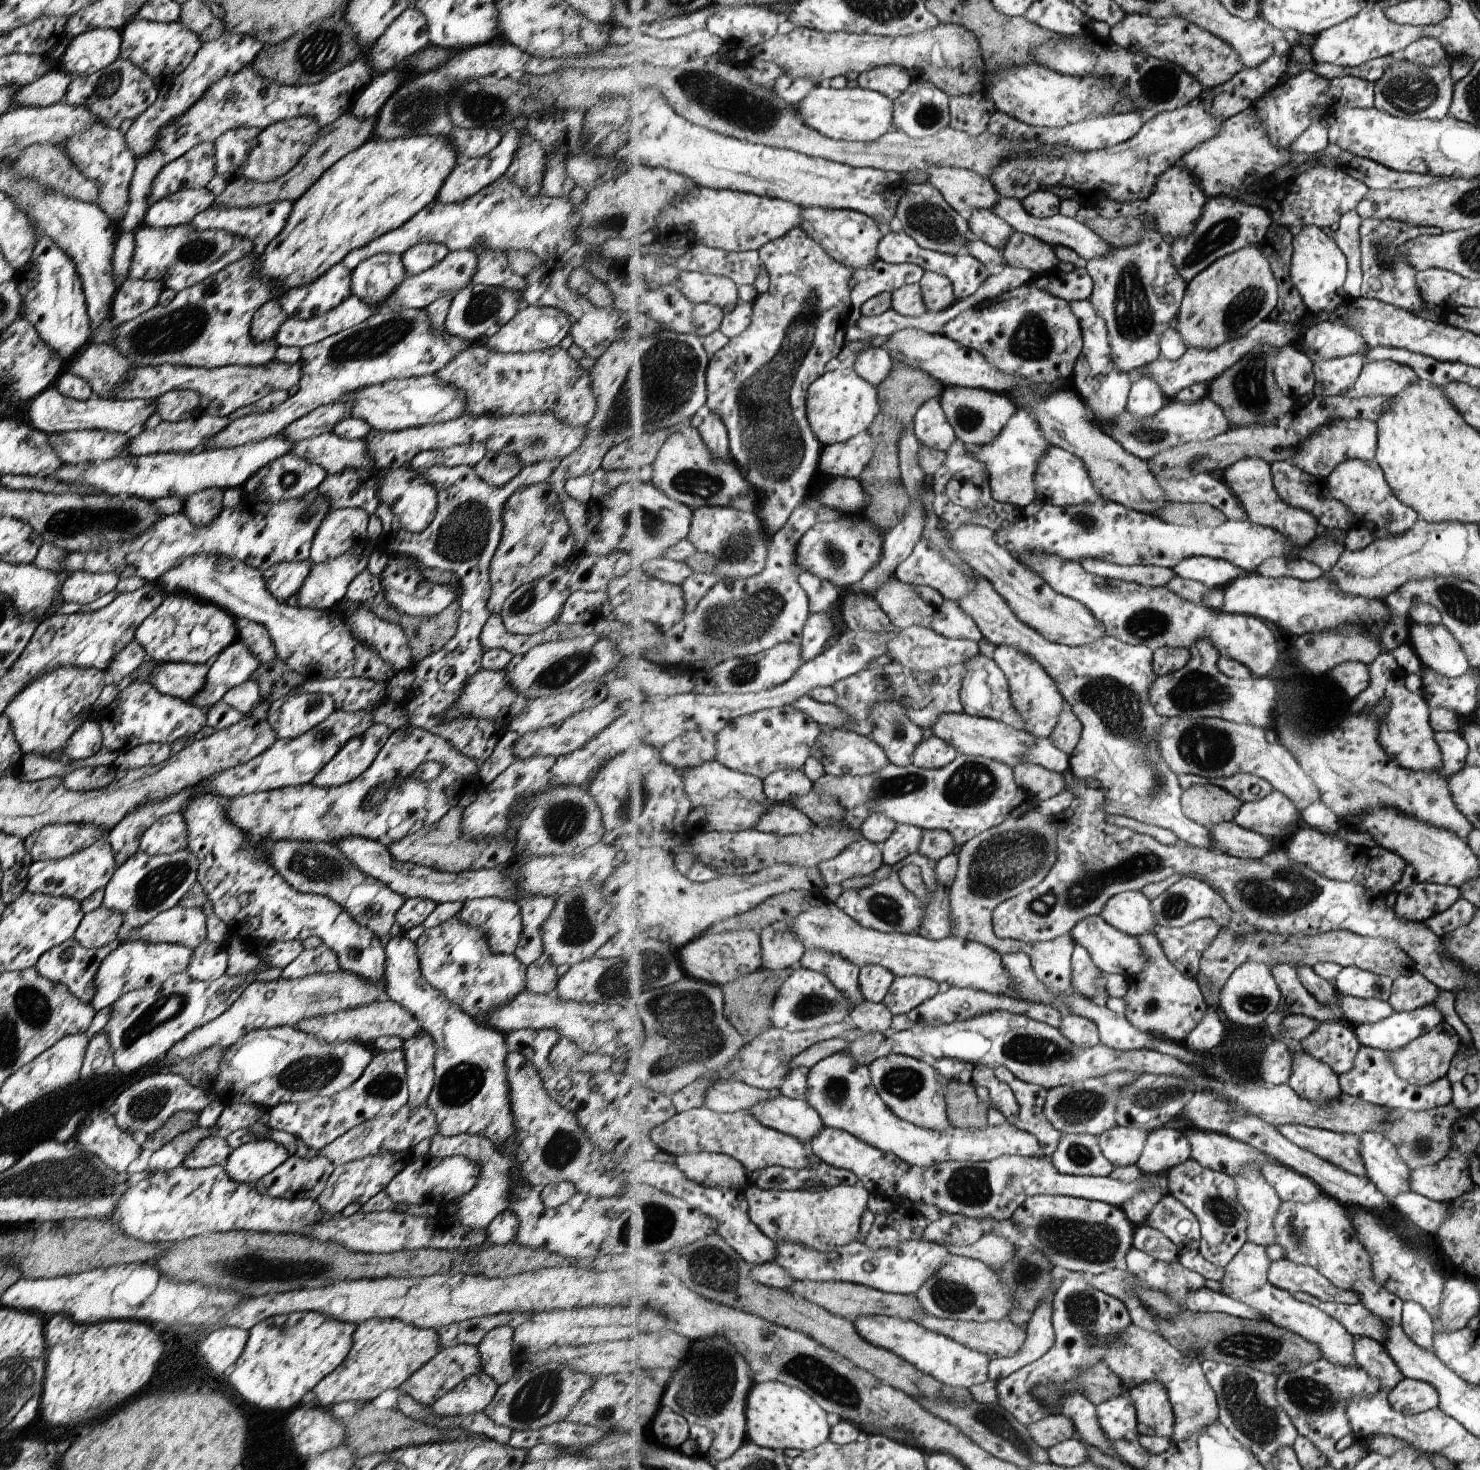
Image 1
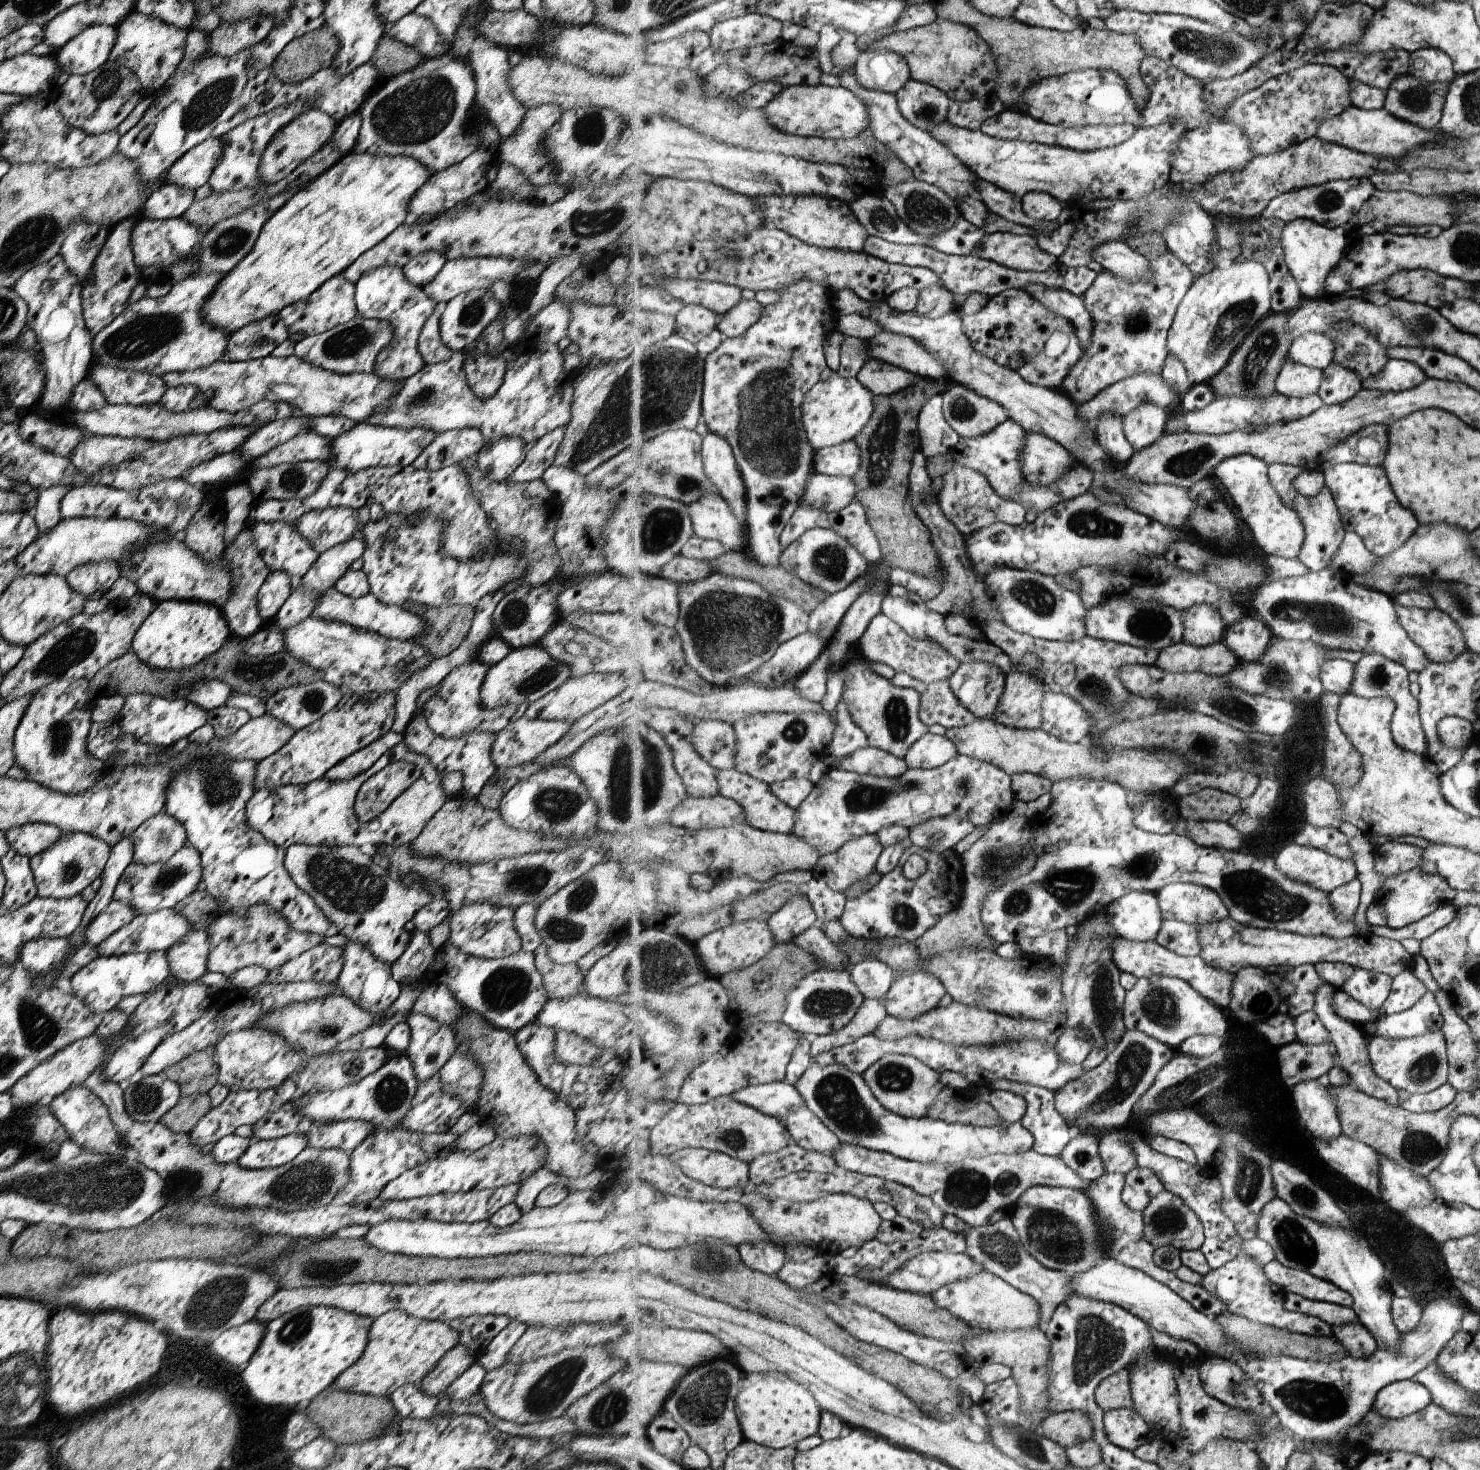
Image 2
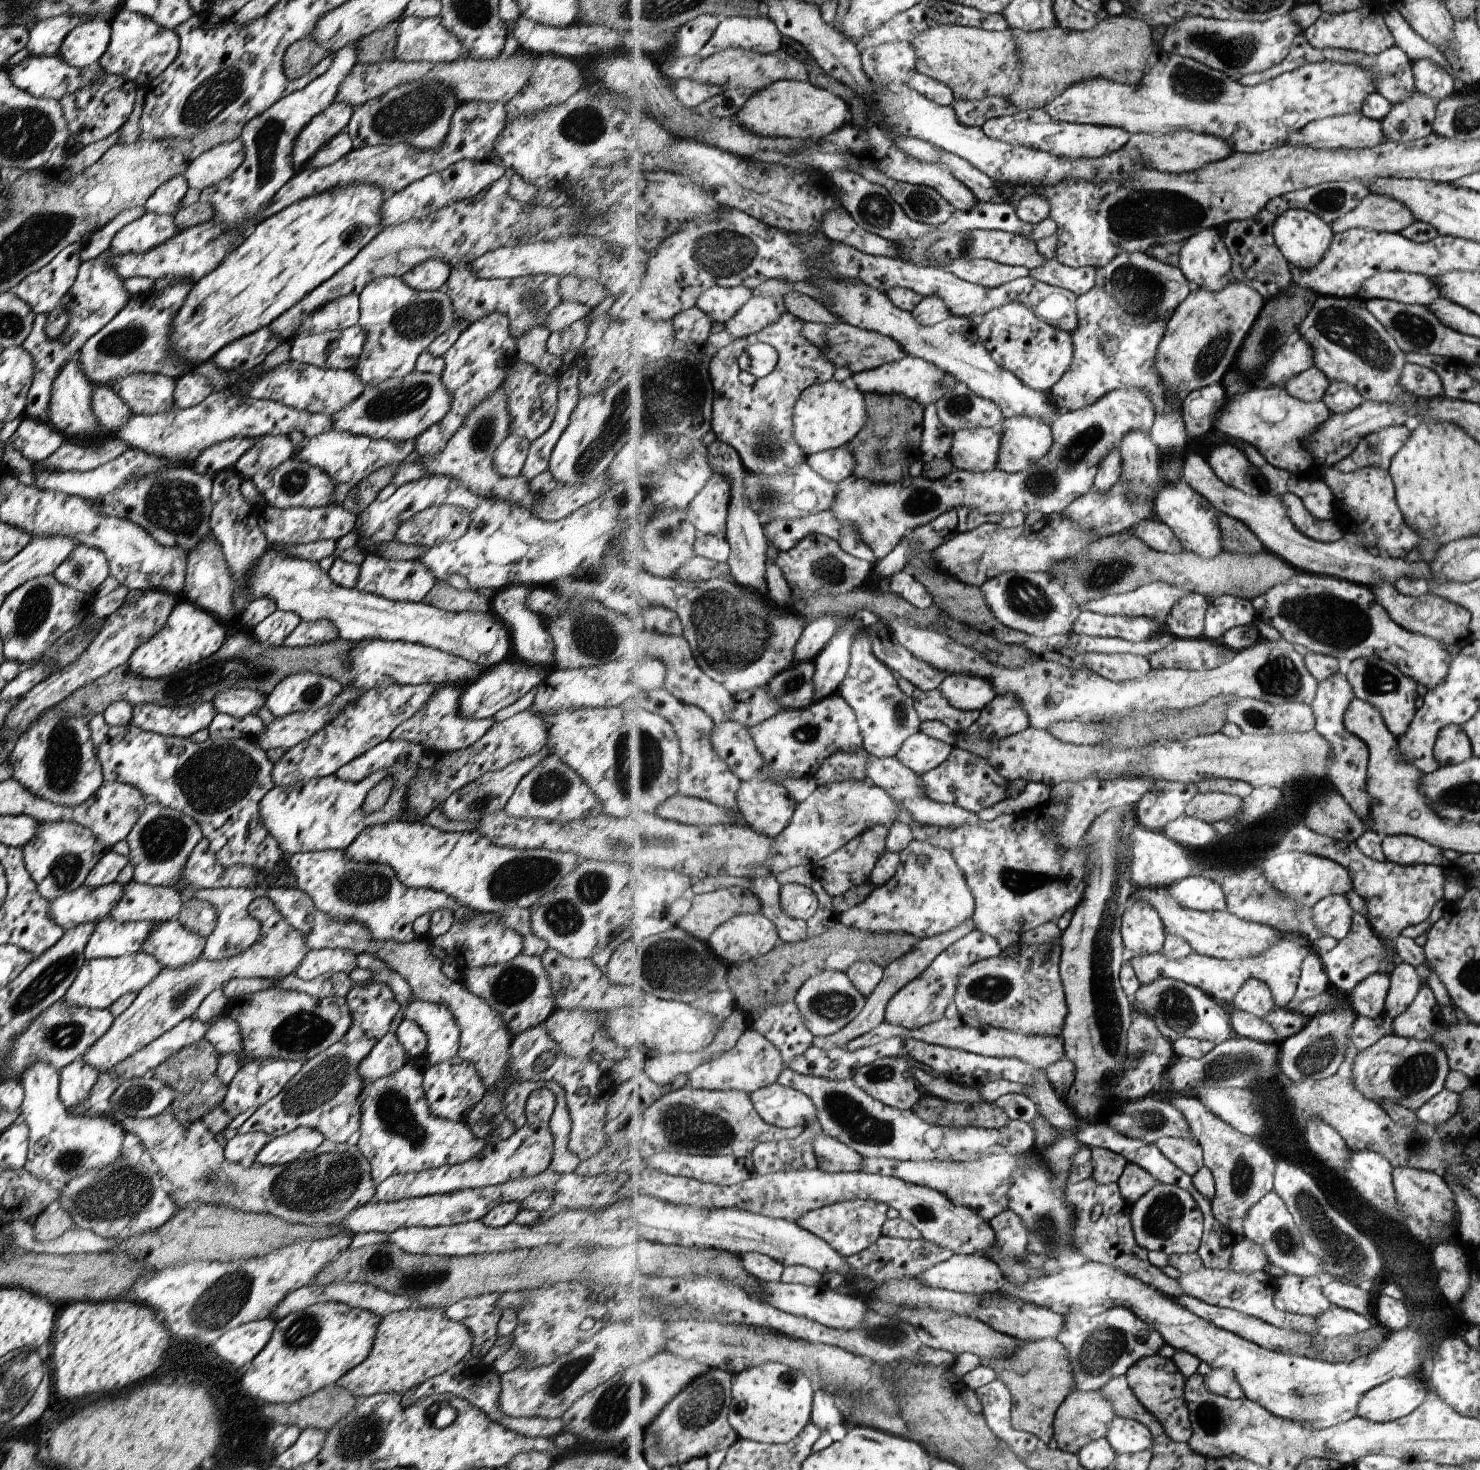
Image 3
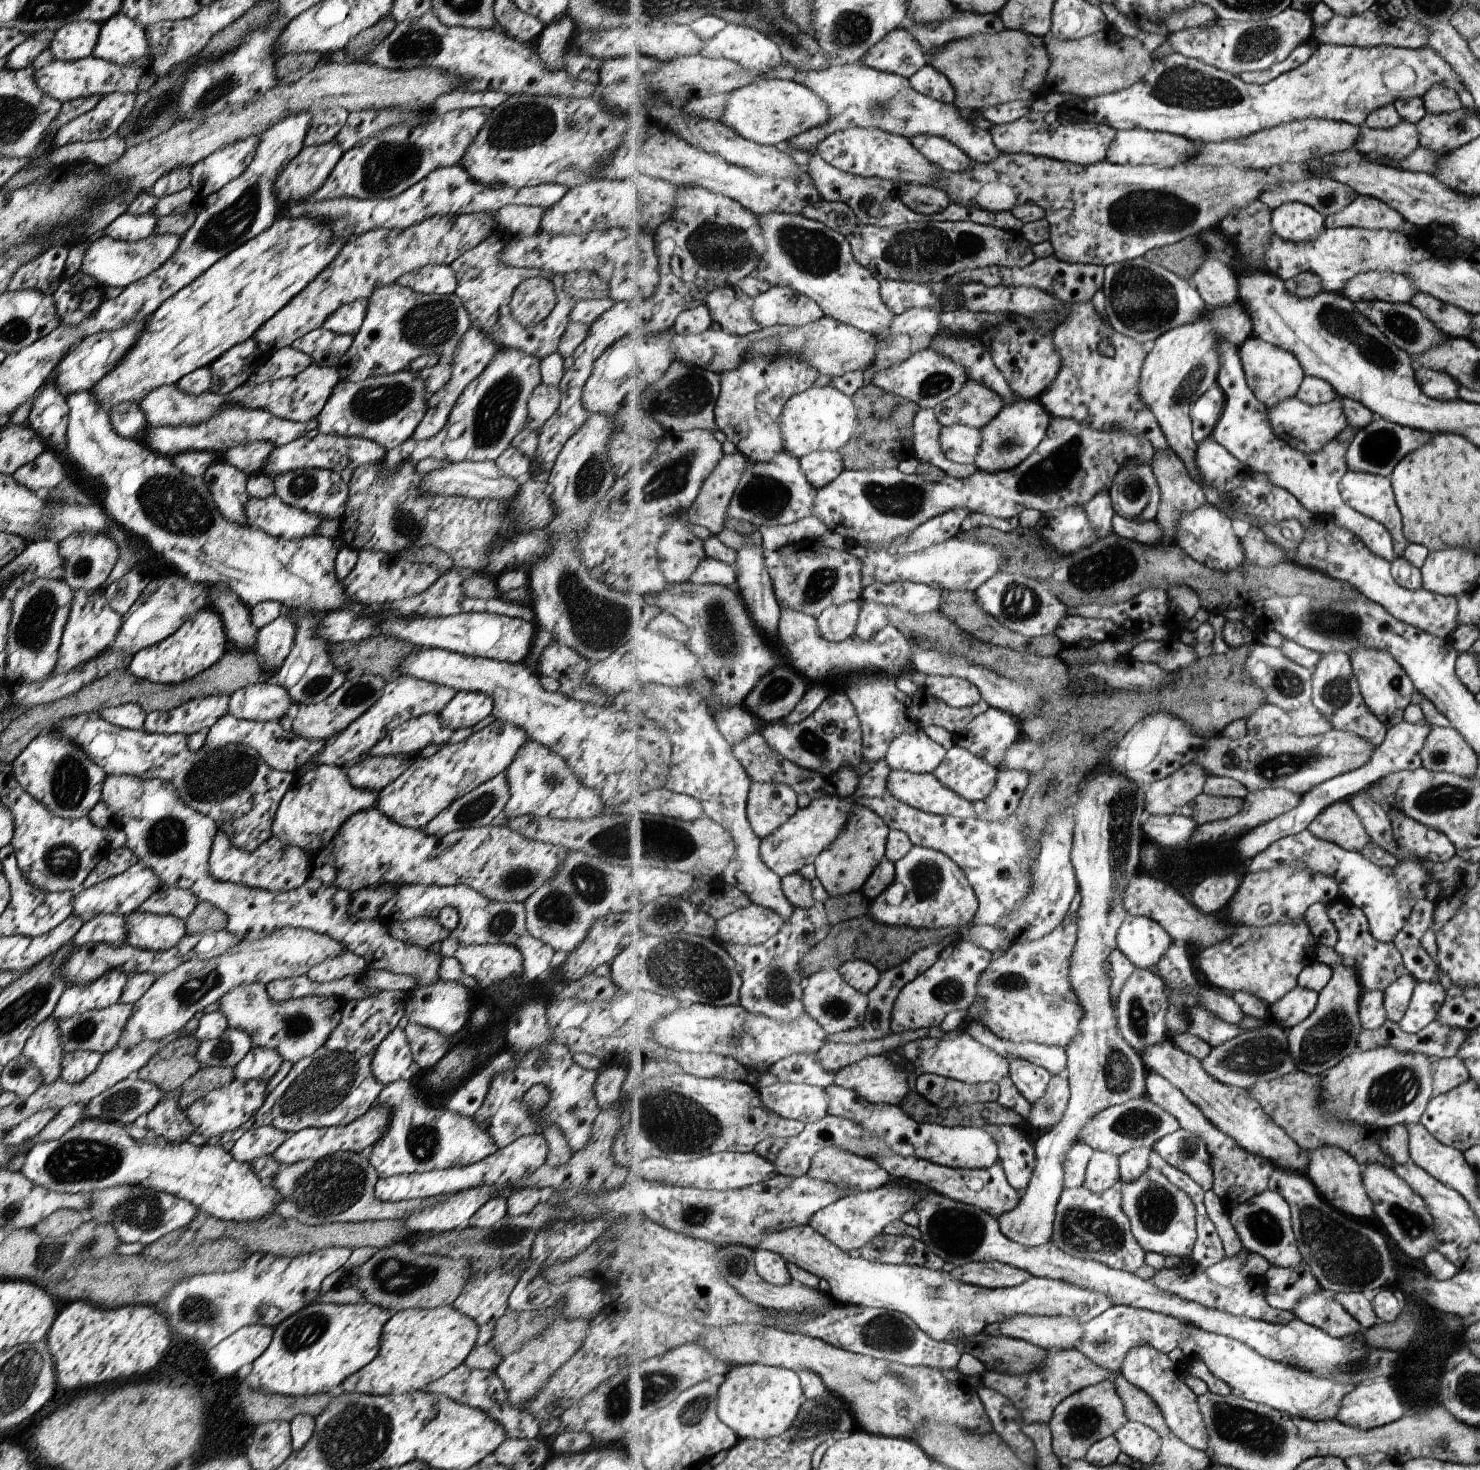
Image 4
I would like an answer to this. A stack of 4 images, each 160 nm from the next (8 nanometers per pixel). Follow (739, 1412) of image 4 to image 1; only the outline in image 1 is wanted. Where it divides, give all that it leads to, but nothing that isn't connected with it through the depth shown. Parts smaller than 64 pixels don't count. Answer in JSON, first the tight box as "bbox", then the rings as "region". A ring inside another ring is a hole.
{"bbox":[746,1381,832,1450],"region":[[[781,1381],[754,1382],[746,1402],[746,1438],[762,1447],[787,1450],[811,1450],[827,1442],[832,1425],[829,1414],[806,1392]]]}

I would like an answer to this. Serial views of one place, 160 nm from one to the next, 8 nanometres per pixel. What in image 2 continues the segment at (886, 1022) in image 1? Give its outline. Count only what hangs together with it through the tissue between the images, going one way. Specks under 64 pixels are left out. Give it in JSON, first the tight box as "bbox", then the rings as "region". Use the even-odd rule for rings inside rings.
{"bbox":[811,998,888,1060],"region":[[[865,998],[858,1015],[846,1027],[828,1035],[813,1037],[811,1054],[813,1060],[831,1049],[854,1043],[867,1035],[875,1034],[879,1024],[886,1019],[888,1010],[882,999]]]}

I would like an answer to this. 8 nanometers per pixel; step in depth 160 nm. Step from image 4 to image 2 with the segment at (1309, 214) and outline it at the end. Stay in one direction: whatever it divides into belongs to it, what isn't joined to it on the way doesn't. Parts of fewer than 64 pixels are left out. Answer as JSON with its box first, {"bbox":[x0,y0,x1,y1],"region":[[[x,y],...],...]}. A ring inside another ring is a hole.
{"bbox":[1282,218,1351,300],"region":[[[1298,218],[1283,229],[1282,243],[1288,267],[1296,278],[1305,300],[1328,298],[1326,282],[1335,274],[1342,256],[1351,242],[1351,233],[1346,227],[1330,227],[1315,219]]]}

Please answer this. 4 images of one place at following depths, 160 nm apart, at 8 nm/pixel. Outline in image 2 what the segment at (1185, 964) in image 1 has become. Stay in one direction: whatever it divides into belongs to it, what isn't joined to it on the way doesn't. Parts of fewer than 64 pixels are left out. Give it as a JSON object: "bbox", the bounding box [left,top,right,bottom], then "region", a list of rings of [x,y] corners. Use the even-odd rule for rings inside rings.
{"bbox":[1156,919,1202,957],"region":[[[1166,919],[1156,941],[1177,954],[1188,957],[1199,956],[1202,951],[1200,926],[1185,921]]]}

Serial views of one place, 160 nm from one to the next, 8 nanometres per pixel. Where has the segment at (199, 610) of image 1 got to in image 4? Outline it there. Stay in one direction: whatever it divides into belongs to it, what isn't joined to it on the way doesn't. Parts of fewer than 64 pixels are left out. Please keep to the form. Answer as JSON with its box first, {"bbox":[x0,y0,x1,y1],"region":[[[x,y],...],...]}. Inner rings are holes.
{"bbox":[127,608,228,684],"region":[[[205,608],[187,617],[175,632],[163,640],[138,650],[130,658],[127,669],[136,679],[175,684],[189,680],[197,673],[215,665],[228,647],[219,615],[211,608]]]}

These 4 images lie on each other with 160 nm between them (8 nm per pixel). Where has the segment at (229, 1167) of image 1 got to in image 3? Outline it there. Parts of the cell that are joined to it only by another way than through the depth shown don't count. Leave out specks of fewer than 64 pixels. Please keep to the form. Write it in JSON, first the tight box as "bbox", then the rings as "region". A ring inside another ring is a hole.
{"bbox":[254,1127,324,1165],"region":[[[297,1127],[284,1135],[272,1137],[254,1158],[262,1165],[282,1165],[295,1160],[299,1155],[311,1152],[324,1140],[324,1136],[311,1127]]]}

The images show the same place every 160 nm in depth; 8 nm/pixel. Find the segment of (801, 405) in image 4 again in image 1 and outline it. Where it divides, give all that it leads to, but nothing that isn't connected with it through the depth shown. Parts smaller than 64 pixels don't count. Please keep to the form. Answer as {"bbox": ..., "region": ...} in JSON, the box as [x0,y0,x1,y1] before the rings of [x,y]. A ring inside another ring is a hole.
{"bbox":[808,366,881,447],"region":[[[839,366],[818,378],[809,390],[808,417],[815,434],[824,447],[848,441],[869,430],[879,414],[881,403],[879,391],[853,369]]]}

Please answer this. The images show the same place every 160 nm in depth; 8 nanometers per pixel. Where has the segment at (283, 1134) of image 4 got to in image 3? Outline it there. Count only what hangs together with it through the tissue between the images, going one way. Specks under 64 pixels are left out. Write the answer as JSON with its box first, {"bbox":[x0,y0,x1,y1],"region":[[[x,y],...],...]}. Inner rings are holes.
{"bbox":[222,1131,271,1166],"region":[[[261,1131],[234,1135],[222,1149],[224,1159],[227,1162],[249,1166],[254,1161],[259,1149],[263,1148],[263,1145],[269,1140],[271,1140],[271,1137]]]}

